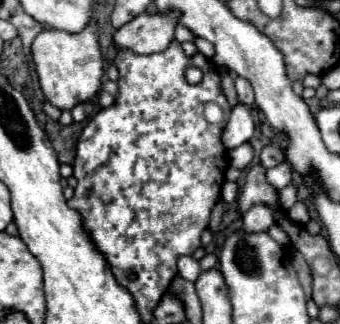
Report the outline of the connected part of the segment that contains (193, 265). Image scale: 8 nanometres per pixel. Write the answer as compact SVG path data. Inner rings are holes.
M183 256L183 260L179 260L179 276L189 280L189 282L195 282L201 274L201 268L199 268L199 262L193 258L193 256Z

